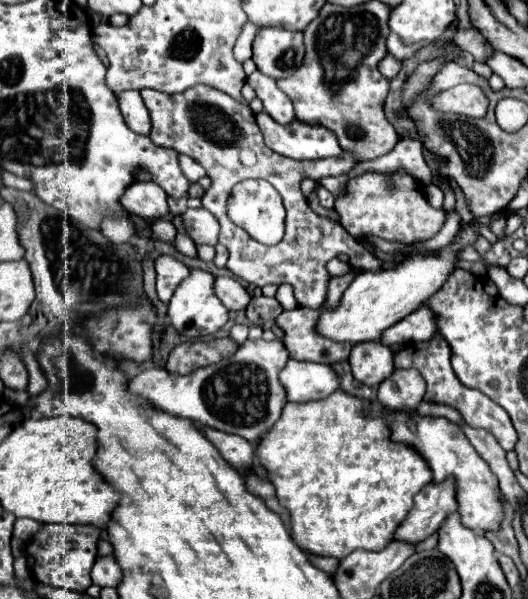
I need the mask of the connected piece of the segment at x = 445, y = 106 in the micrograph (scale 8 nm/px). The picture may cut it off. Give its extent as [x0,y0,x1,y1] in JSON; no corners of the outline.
[432,84,488,118]

